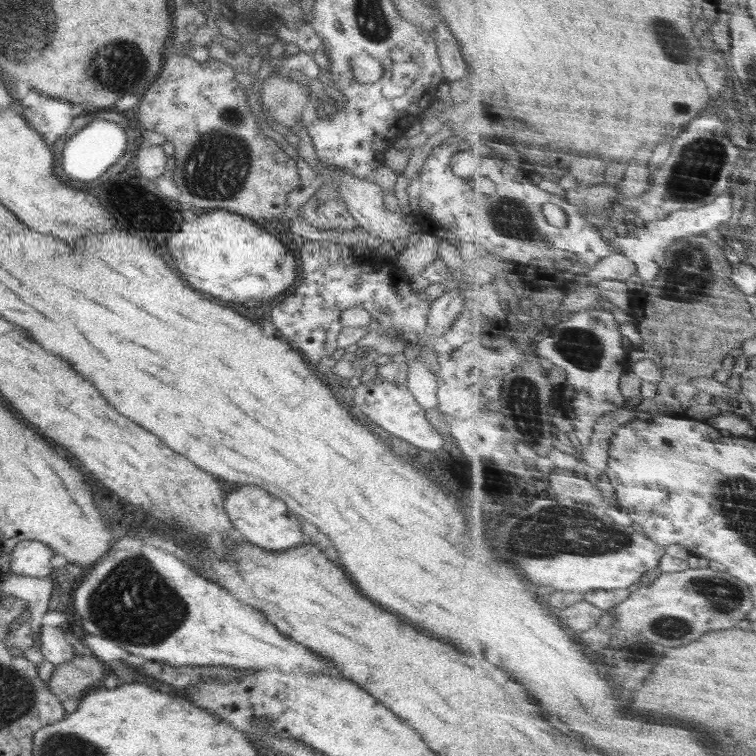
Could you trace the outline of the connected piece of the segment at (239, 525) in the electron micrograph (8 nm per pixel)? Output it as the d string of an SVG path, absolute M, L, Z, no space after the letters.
M238 486L227 494L226 513L232 526L246 536L248 542L270 552L286 552L296 546L311 544L311 538L302 532L300 518L286 504L258 486Z

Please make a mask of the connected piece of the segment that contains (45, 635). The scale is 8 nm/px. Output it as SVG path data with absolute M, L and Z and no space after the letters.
M44 626L39 634L40 648L44 658L54 666L70 662L77 656L75 649L66 640L66 635L59 627Z

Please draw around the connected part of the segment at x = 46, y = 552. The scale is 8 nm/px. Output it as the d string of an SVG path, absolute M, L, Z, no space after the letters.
M19 541L10 554L11 574L46 578L53 572L52 558L55 552L42 542Z

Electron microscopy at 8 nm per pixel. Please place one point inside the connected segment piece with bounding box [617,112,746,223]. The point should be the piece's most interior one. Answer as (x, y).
(707, 158)

